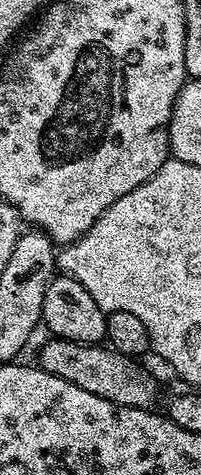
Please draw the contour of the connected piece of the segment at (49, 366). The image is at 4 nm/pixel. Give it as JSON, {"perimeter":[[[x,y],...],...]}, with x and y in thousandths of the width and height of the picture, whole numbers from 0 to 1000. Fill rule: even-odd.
{"perimeter":[[[279,712],[229,714],[229,724],[204,733],[199,775],[234,787],[274,787],[313,796],[313,804],[353,804],[353,813],[393,813],[488,838],[532,838],[572,855],[652,855],[657,859],[756,861],[781,842],[781,800],[657,749],[617,749],[572,739],[567,733],[507,728],[502,724],[398,724],[348,716],[289,716]]]}

